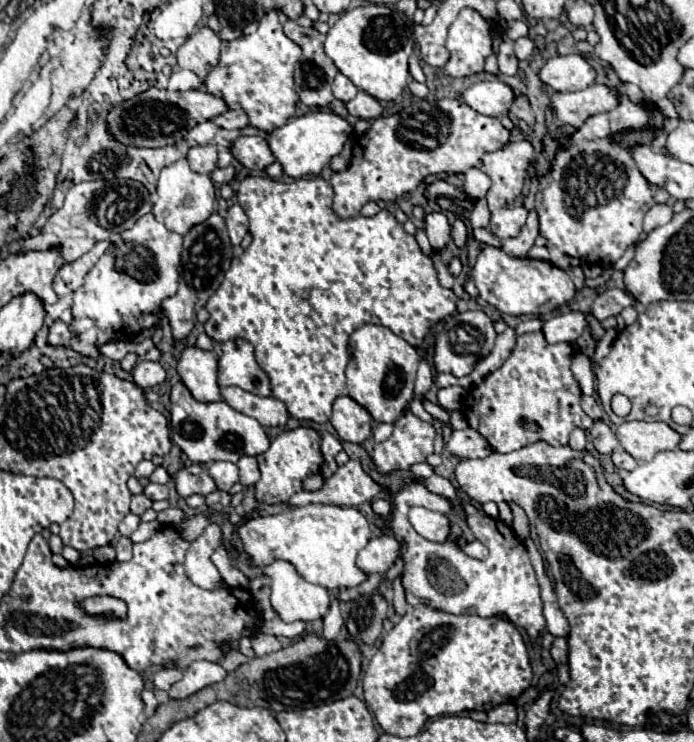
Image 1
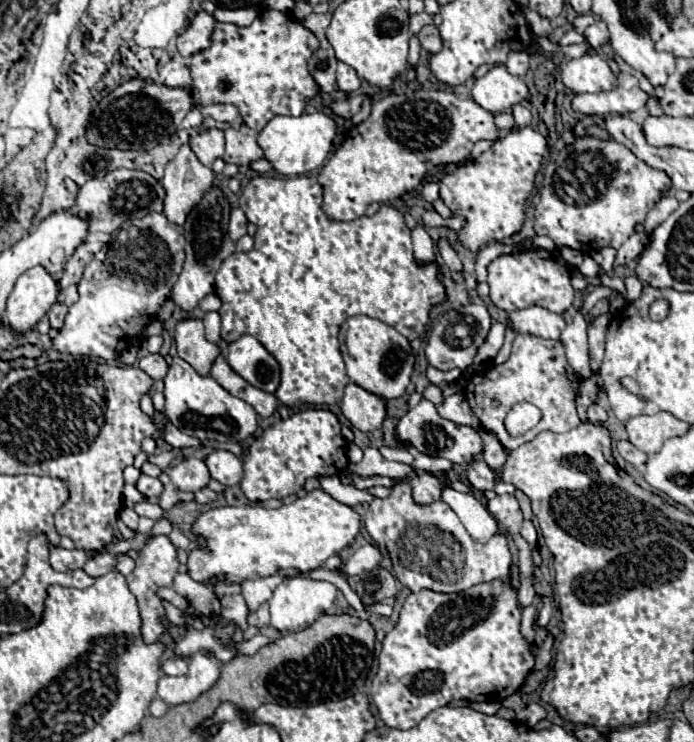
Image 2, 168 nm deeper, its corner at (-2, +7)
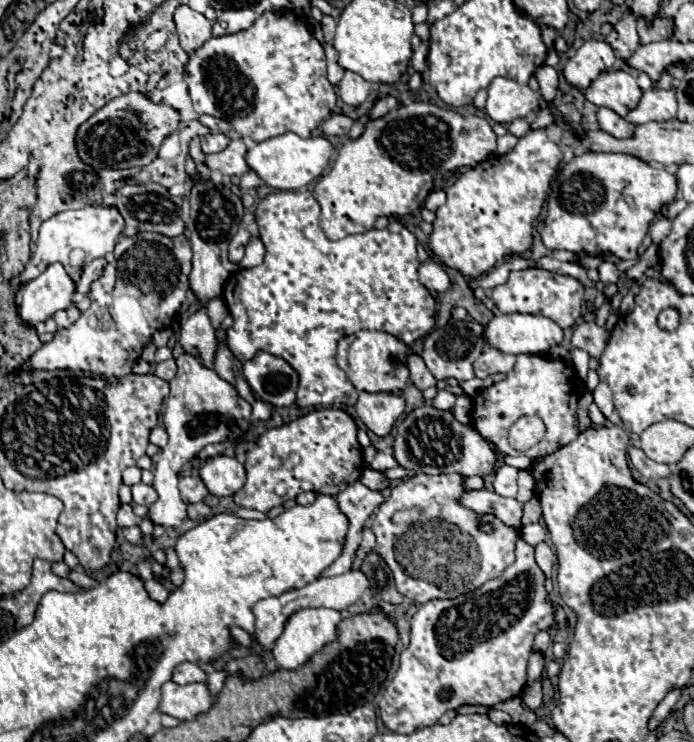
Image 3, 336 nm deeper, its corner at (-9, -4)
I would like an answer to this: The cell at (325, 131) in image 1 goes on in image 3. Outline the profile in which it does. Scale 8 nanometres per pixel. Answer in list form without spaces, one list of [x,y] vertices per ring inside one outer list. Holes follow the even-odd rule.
[[[292,132],[268,138],[258,142],[246,152],[246,164],[272,188],[276,190],[298,190],[314,182],[326,168],[328,158],[332,154],[332,144],[324,138],[300,138]]]

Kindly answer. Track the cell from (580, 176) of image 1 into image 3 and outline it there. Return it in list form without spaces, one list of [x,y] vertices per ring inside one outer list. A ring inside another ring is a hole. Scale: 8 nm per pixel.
[[[586,152],[568,162],[560,174],[552,180],[552,192],[548,198],[548,216],[540,232],[542,242],[550,250],[570,250],[606,256],[616,254],[622,260],[636,258],[636,250],[644,240],[652,220],[658,216],[662,206],[672,202],[676,196],[676,176],[664,166],[650,166],[636,156],[624,153]]]

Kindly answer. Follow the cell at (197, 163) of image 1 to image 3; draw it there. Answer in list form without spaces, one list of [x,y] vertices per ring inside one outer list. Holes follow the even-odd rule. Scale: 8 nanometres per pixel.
[[[206,134],[200,138],[200,142],[202,142],[202,152],[212,154],[224,150],[230,144],[230,138],[226,134]]]

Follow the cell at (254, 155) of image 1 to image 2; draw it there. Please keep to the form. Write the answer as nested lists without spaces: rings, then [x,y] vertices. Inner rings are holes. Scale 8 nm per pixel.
[[[229,127],[225,131],[225,137],[227,137],[227,153],[223,155],[223,159],[227,163],[249,165],[249,163],[265,157],[263,149],[257,143],[257,135],[255,133]]]

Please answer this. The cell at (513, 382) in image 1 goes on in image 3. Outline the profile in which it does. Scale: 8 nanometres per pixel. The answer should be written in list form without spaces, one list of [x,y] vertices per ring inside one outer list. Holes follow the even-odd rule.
[[[520,354],[516,366],[512,368],[512,372],[506,374],[502,382],[484,388],[474,398],[472,426],[486,442],[496,446],[498,454],[518,456],[518,452],[508,444],[508,430],[520,416],[538,416],[546,424],[546,436],[538,446],[526,450],[526,456],[538,458],[538,456],[552,454],[560,446],[566,446],[578,438],[580,430],[574,416],[576,406],[578,406],[578,380],[570,364],[562,360],[534,356],[534,354]]]

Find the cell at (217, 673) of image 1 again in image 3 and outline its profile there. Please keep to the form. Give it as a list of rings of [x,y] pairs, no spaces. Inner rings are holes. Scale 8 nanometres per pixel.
[[[170,680],[162,686],[162,700],[158,710],[178,720],[192,720],[200,712],[208,712],[212,704],[214,696],[208,692],[206,684],[180,686]]]

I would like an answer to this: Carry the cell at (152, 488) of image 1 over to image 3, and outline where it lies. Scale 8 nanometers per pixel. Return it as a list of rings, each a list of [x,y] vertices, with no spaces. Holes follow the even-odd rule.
[[[134,484],[132,486],[132,498],[136,504],[148,506],[148,504],[156,502],[156,490],[152,486],[146,486],[146,484]]]

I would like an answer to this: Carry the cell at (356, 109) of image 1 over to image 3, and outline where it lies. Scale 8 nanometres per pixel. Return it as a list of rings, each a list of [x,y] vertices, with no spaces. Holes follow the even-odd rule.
[[[334,114],[334,116],[330,116],[328,120],[324,120],[324,124],[322,124],[322,134],[328,138],[328,136],[344,136],[344,134],[348,134],[348,130],[350,130],[350,126],[354,124],[354,120],[352,118],[348,118],[348,116],[344,116],[344,114]]]

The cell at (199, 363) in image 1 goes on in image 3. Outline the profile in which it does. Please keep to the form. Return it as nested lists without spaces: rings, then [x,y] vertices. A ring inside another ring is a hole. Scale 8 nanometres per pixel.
[[[202,306],[200,310],[196,310],[192,316],[184,320],[180,332],[180,344],[186,352],[200,356],[200,362],[212,368],[212,360],[216,354],[216,336],[206,306]]]

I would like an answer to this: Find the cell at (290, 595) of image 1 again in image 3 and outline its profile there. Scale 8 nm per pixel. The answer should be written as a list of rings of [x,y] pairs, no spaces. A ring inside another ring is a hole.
[[[304,608],[288,618],[288,624],[284,626],[284,632],[280,640],[276,642],[276,648],[272,650],[274,660],[278,668],[282,670],[294,670],[302,664],[306,664],[320,648],[334,642],[338,638],[338,624],[342,620],[342,614],[332,608]]]

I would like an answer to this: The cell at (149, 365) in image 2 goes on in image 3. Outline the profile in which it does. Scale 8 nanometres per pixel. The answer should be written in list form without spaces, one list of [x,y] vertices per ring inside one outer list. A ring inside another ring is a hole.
[[[174,358],[156,364],[156,366],[154,366],[154,374],[156,374],[158,378],[170,382],[170,380],[176,376],[176,362],[174,362]]]

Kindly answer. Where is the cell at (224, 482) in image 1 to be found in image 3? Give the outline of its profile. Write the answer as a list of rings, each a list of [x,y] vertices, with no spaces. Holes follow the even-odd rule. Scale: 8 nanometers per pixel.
[[[214,456],[200,466],[200,478],[208,492],[216,498],[234,496],[246,480],[244,466],[234,456]]]

